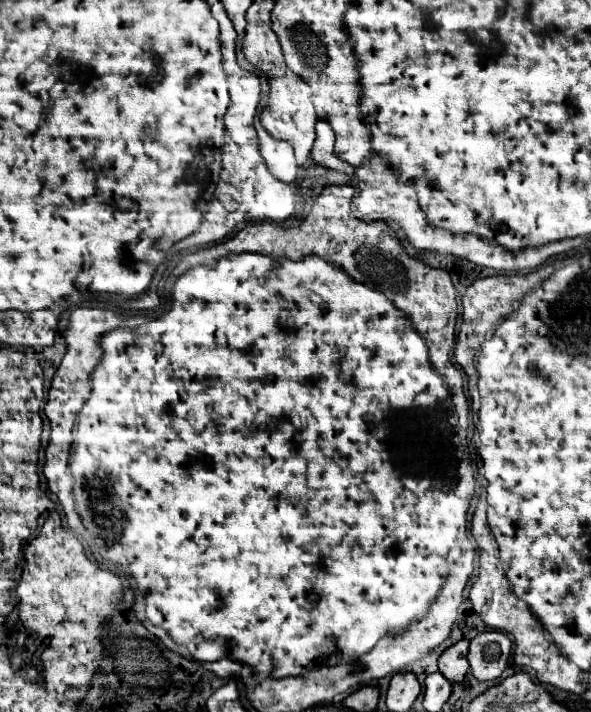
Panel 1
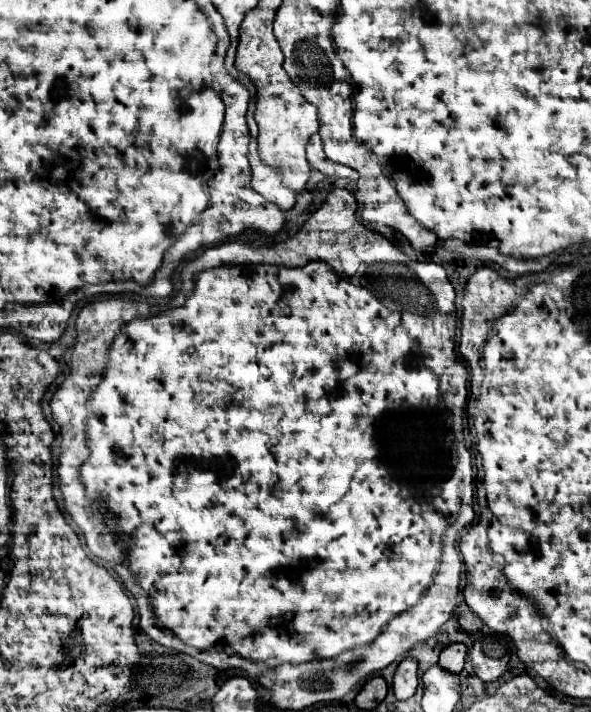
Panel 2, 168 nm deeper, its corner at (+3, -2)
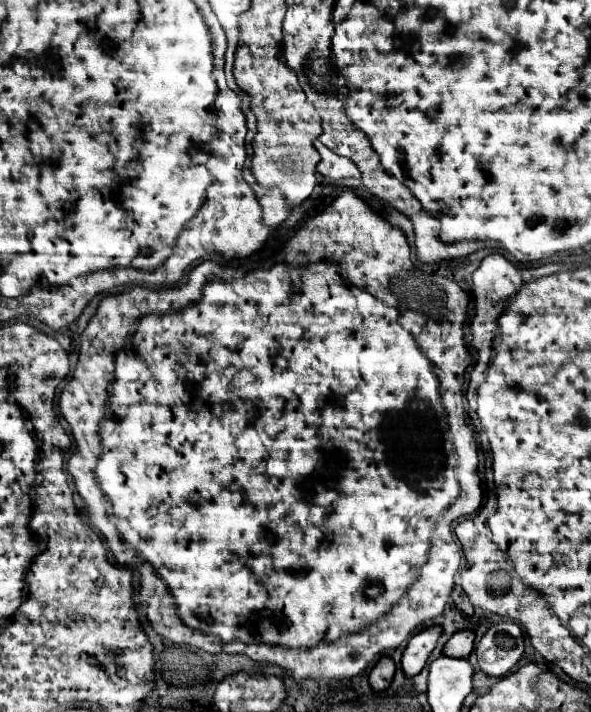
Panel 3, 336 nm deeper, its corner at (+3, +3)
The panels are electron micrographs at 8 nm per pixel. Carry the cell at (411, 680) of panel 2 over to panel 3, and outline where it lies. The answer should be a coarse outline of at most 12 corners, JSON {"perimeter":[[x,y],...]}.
{"perimeter":[[441,628],[415,634],[401,656],[407,678],[423,670]]}

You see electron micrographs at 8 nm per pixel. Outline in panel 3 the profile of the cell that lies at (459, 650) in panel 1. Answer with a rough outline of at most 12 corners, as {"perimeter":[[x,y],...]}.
{"perimeter":[[471,630],[455,632],[443,648],[449,658],[467,658],[473,650]]}

